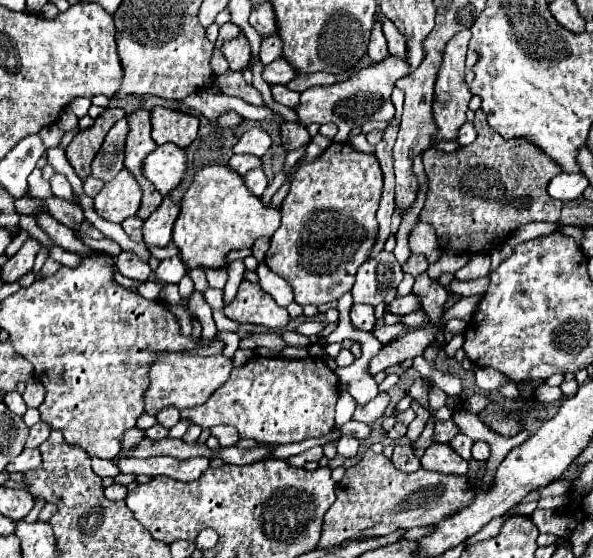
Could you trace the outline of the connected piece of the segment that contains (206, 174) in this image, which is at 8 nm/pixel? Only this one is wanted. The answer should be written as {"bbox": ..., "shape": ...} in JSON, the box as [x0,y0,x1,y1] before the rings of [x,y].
{"bbox":[173,165,281,269],"shape":[[[209,165],[195,175],[193,185],[181,201],[181,213],[173,227],[173,243],[187,269],[223,269],[231,251],[253,247],[259,237],[269,237],[279,229],[281,213],[265,209],[243,183],[243,177],[225,165]]]}

